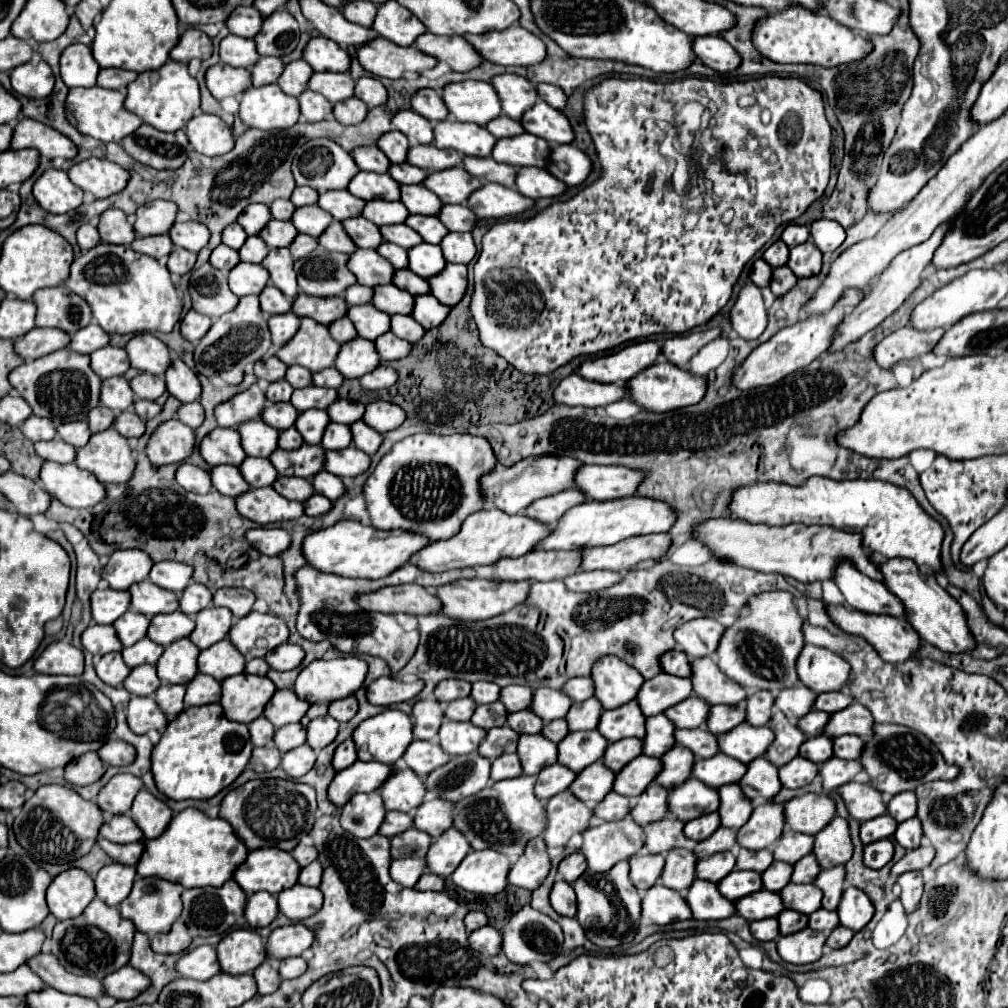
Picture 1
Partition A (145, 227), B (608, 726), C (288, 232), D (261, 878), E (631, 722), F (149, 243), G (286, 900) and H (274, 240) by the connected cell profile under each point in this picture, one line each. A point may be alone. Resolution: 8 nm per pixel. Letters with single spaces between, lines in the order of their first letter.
A
B E
C H
D
F
G

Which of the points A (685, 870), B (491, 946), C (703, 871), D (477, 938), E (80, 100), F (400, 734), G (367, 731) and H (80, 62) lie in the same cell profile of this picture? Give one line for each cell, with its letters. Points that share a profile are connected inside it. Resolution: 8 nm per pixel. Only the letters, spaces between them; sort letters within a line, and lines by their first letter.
A
B D
C
E
F G
H

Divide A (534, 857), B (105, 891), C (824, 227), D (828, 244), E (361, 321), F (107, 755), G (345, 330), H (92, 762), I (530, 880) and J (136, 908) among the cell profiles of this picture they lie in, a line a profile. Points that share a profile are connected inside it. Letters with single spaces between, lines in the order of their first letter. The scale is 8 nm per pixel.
A I
B
C D
E
F
G
H
J

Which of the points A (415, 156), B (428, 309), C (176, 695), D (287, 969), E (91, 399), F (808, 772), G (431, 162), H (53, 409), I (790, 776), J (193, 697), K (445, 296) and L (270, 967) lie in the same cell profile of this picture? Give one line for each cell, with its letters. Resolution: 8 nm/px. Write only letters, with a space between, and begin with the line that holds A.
A G
B
C
D
E H
F I
J
K
L

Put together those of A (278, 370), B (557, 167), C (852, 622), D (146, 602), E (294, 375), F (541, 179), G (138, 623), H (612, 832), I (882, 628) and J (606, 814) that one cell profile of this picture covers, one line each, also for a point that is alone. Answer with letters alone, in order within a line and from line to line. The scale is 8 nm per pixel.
A
B
C I
D
E
F
G
H
J

